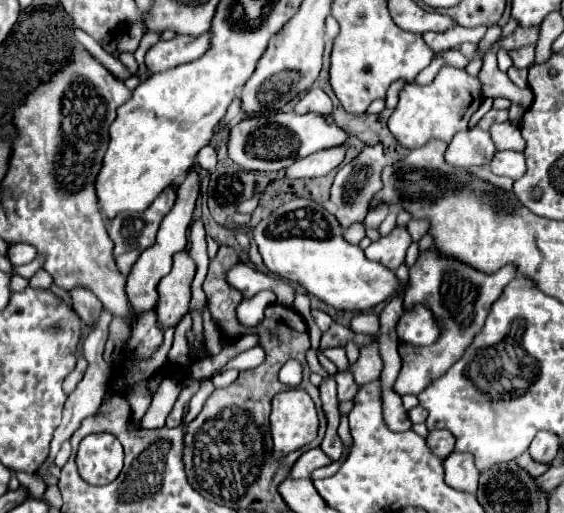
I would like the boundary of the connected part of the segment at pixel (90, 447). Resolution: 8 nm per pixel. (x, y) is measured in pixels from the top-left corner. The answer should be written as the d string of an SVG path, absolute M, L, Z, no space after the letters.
M88 434L80 442L76 456L80 476L94 486L104 486L116 480L122 470L124 452L116 436L110 434Z

